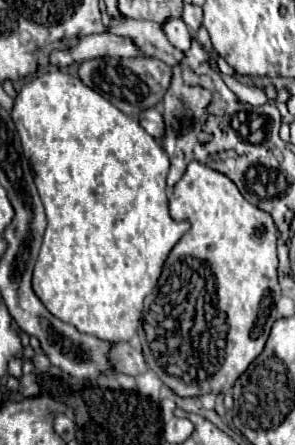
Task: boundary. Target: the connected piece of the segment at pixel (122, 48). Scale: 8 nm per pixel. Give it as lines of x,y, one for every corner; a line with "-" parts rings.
111,32
103,34
93,34
85,36
77,42
75,48
71,50
55,50
51,54
51,64
57,66
67,66
71,62
83,62
89,58
103,58
103,56
119,56
119,58
129,58
129,56
143,56
139,46
131,38
123,38

